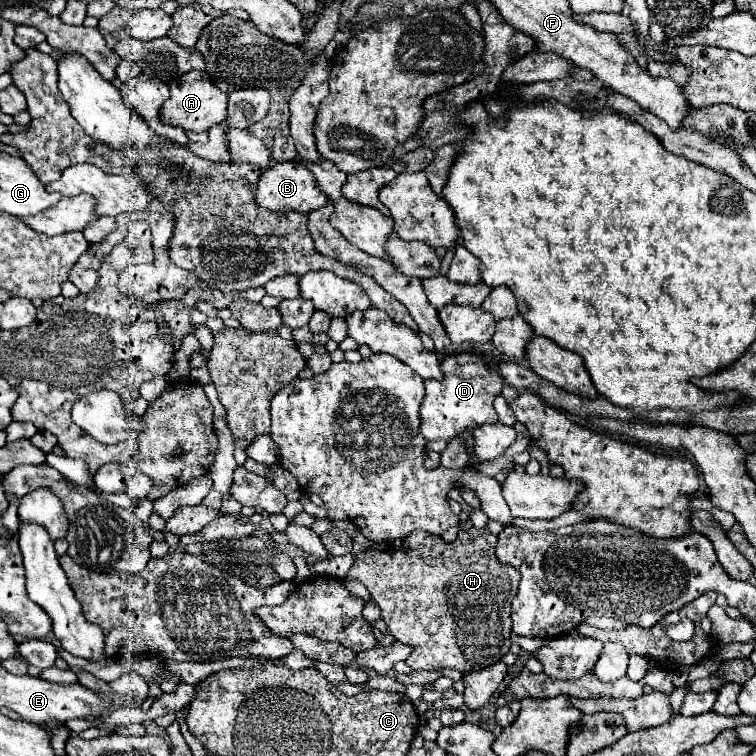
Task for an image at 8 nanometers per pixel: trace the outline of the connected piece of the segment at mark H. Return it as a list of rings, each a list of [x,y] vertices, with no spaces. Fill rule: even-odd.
[[[415,530],[405,538],[407,550],[361,550],[355,554],[355,562],[347,572],[347,580],[359,580],[365,584],[373,600],[383,610],[383,620],[391,634],[397,640],[413,646],[413,654],[405,660],[413,670],[455,668],[463,674],[471,670],[483,670],[499,662],[501,656],[509,652],[509,614],[519,586],[517,570],[513,570],[513,566],[503,566],[495,558],[495,544],[497,536],[489,530],[461,530],[455,542],[445,542],[439,536]]]

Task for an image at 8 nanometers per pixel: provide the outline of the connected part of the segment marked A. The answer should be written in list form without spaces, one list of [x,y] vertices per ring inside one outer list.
[[[191,70],[189,74],[175,78],[169,84],[169,92],[169,100],[165,100],[159,110],[161,122],[169,126],[183,128],[185,132],[207,132],[213,124],[219,124],[227,118],[227,94],[223,94],[203,70]]]

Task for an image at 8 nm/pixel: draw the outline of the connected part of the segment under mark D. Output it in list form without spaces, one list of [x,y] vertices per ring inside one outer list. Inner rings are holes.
[[[455,354],[447,356],[441,362],[445,378],[441,382],[437,380],[425,380],[425,398],[421,404],[421,436],[427,442],[433,440],[453,440],[463,432],[473,432],[477,426],[483,426],[487,422],[499,422],[497,412],[493,408],[493,400],[497,394],[501,394],[503,378],[499,372],[489,366],[481,356],[475,354]]]

